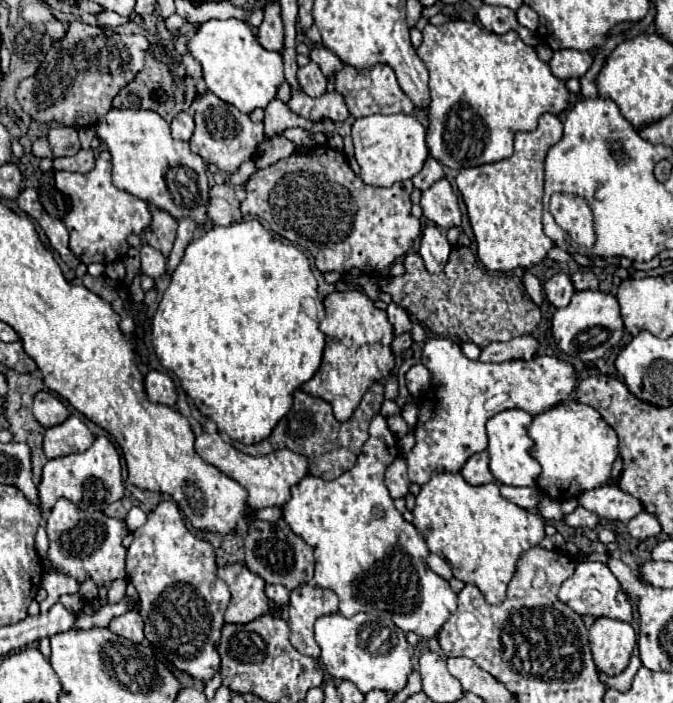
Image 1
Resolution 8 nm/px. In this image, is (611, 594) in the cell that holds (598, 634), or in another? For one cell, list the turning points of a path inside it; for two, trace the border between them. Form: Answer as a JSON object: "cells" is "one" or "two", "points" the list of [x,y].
{"cells":"two","points":[[596,618],[610,617],[611,619],[618,619],[619,621],[626,621],[627,623],[630,623]]}

